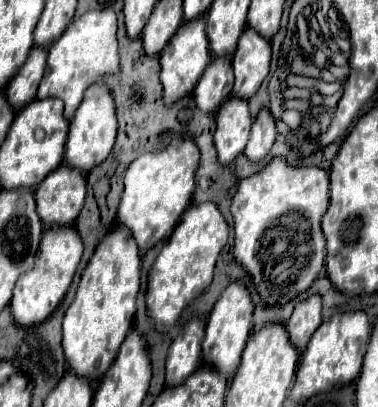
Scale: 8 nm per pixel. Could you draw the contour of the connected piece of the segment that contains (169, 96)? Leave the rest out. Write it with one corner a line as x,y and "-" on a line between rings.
201,16
195,20
183,22
181,28
175,32
175,36
169,40
169,44
161,50
161,58
159,58
165,100
179,100
181,96
187,96
195,88
209,60
211,60
211,52
209,52
209,42
205,34
205,18

